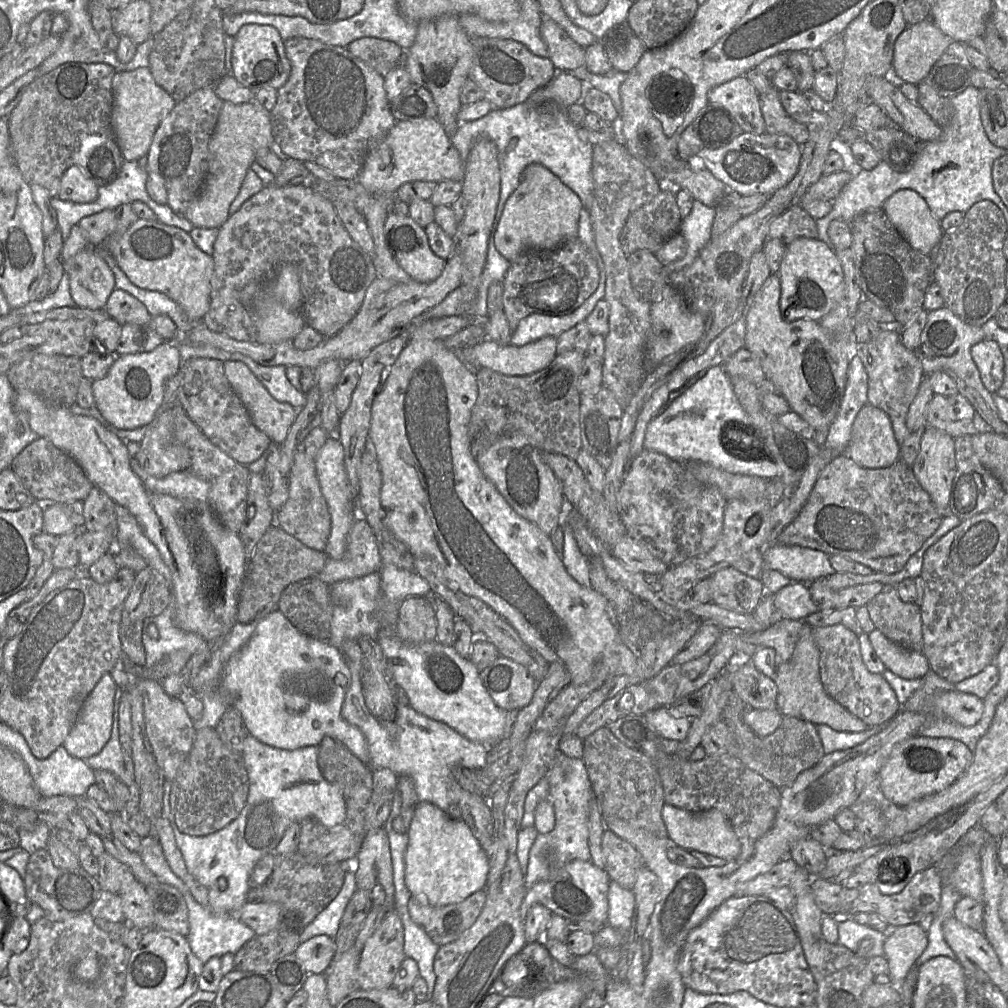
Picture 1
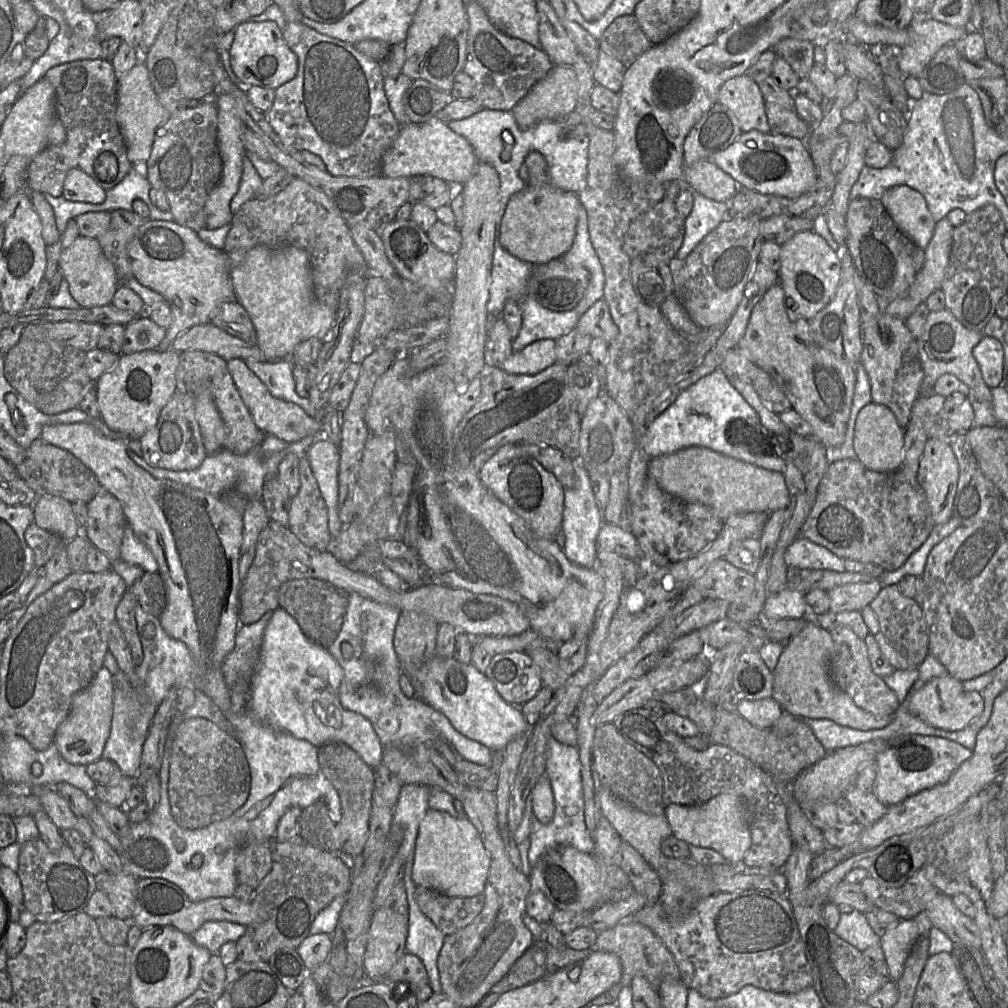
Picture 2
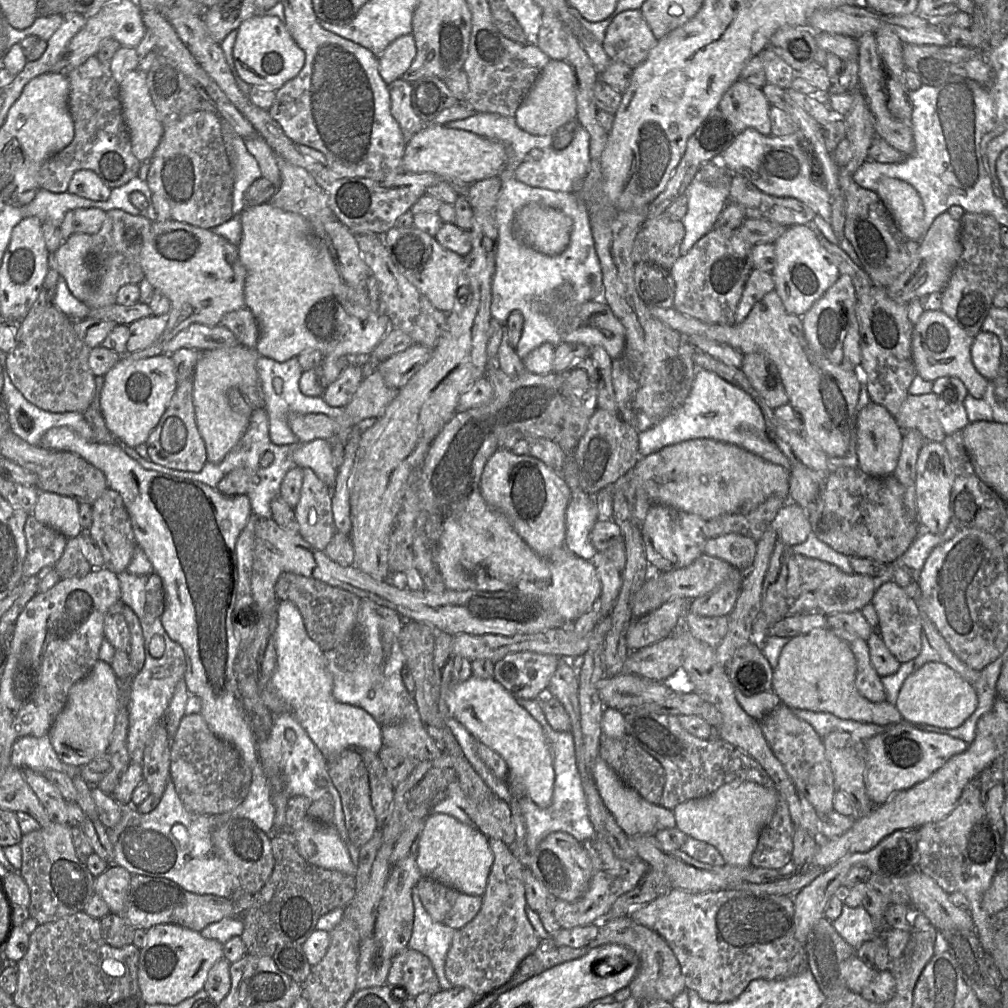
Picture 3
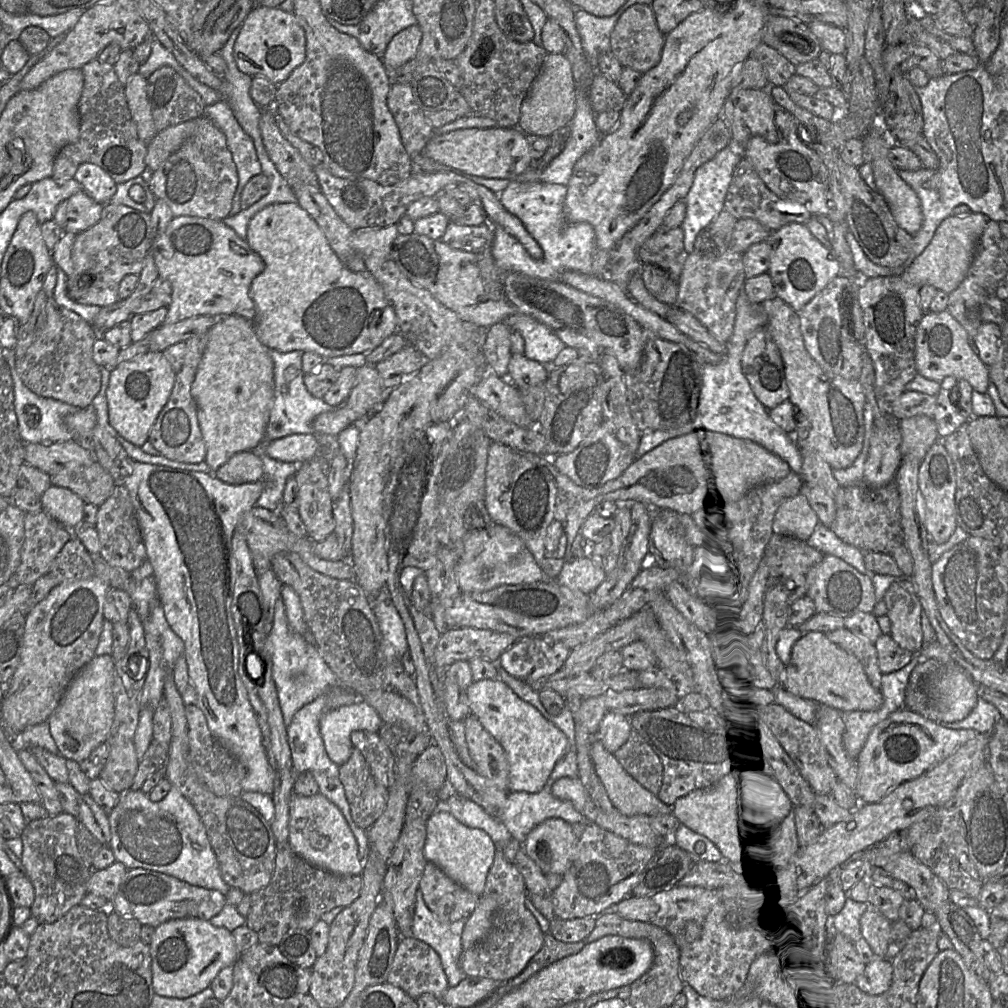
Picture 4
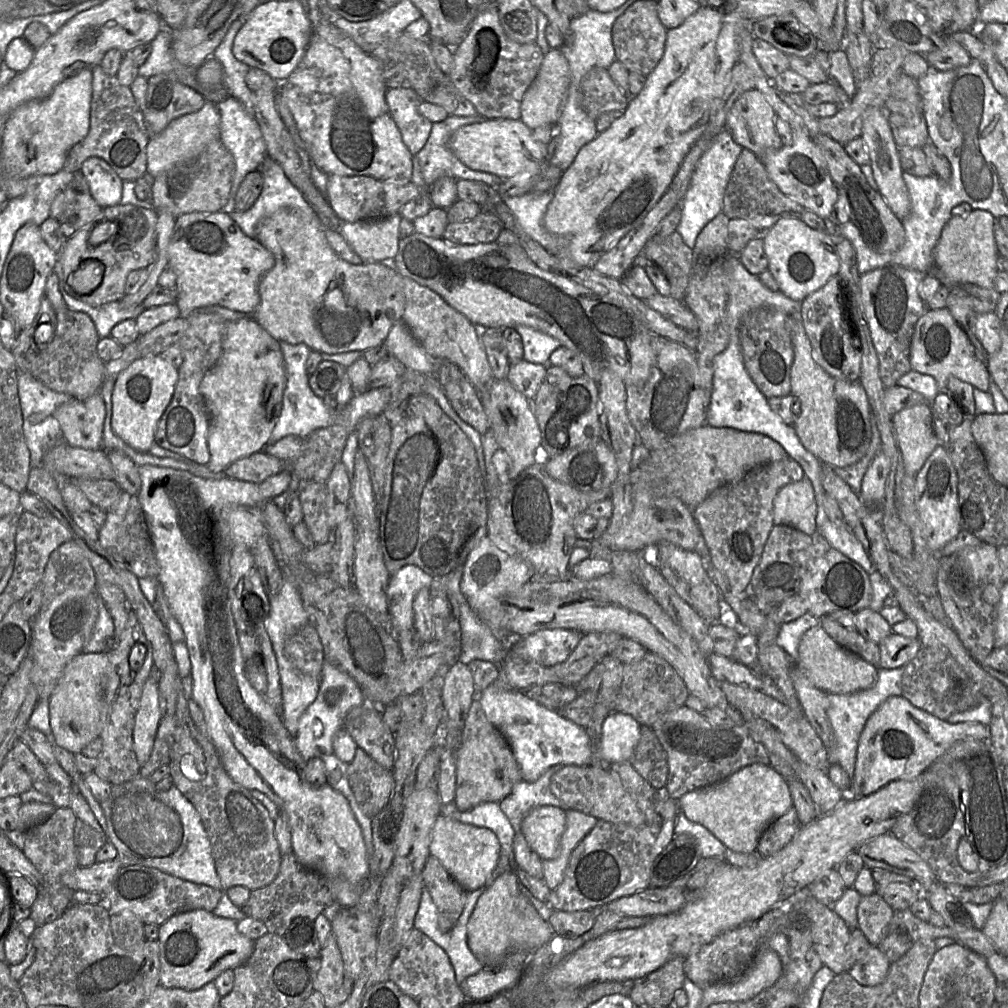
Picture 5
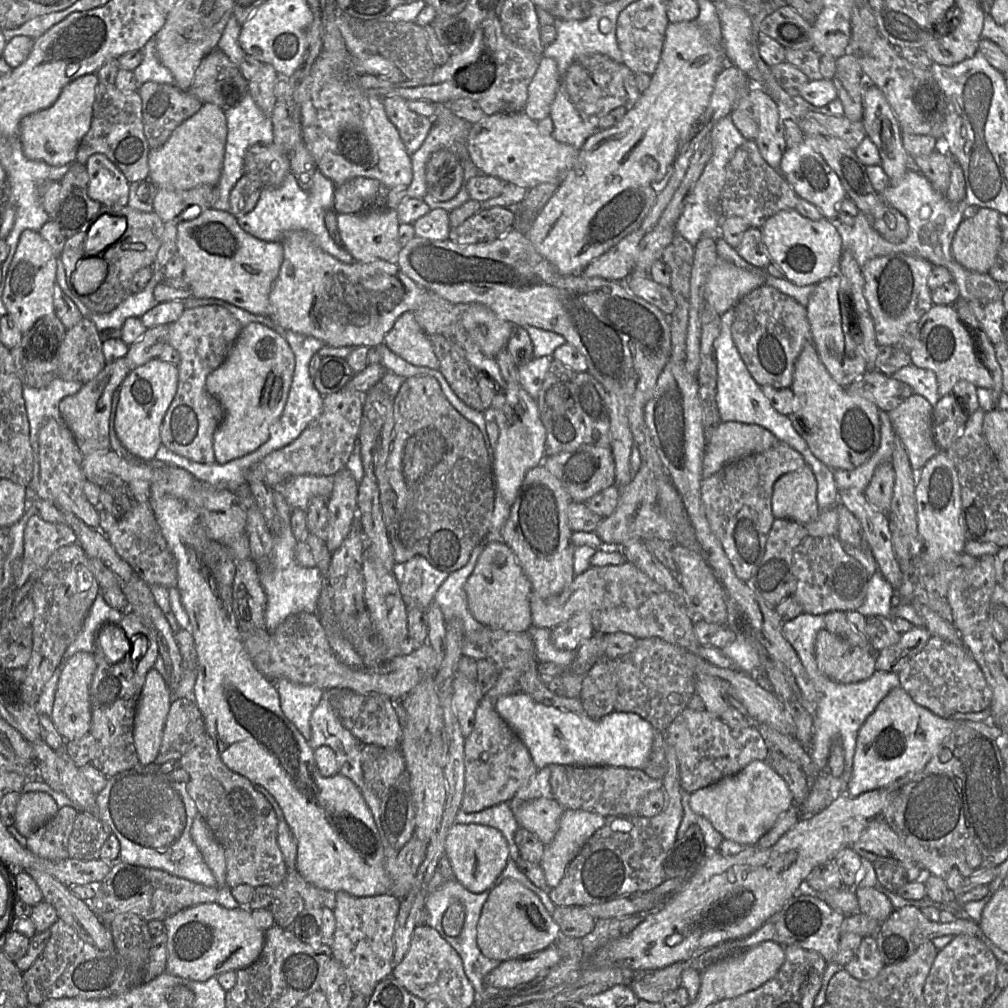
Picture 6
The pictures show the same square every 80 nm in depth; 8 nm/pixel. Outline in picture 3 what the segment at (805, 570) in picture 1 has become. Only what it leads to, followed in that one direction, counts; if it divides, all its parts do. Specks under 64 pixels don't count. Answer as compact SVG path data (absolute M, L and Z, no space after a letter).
M813 533L803 543L793 545L791 549L795 554L821 560L847 574L853 574L850 558L835 551L829 545L819 540Z

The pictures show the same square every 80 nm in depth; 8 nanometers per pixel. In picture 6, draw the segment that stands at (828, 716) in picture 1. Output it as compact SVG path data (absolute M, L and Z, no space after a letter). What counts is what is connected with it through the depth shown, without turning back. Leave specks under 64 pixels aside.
M826 629L816 636L815 656L819 670L839 683L864 681L876 671L875 655Z

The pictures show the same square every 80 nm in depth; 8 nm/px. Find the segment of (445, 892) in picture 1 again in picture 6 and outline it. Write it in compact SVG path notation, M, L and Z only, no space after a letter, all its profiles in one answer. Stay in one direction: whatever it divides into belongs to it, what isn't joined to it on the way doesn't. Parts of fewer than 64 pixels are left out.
M455 823L451 826L445 839L444 856L450 862L454 879L474 893L485 891L497 881L511 859L504 835L493 827L476 823Z

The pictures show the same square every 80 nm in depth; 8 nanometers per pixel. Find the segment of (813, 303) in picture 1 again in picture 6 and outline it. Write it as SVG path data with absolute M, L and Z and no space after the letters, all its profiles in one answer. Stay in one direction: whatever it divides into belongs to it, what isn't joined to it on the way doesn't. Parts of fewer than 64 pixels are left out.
M796 209L782 210L770 217L760 229L771 265L776 267L782 273L784 279L789 282L797 286L817 285L836 273L843 252L843 245L837 228L828 219L822 218L813 221L803 217Z

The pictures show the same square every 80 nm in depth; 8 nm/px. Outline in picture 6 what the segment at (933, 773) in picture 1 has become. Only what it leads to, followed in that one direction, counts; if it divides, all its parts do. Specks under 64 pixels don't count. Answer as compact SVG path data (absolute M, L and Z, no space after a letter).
M901 686L894 688L868 716L858 732L848 794L856 797L882 788L900 790L925 767L943 740L957 726L968 726L995 739L1001 738L1001 730L991 721L954 721L939 717L915 703Z

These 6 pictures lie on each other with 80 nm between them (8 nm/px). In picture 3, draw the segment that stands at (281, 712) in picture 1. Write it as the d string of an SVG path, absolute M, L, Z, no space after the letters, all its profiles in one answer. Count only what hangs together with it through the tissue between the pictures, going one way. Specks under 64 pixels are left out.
M289 600L278 602L274 641L277 662L271 686L288 705L289 712L305 729L326 760L333 760L346 749L366 749L379 753L382 748L382 727L364 709L341 703L332 694L333 678L327 667L324 651L309 637L303 617Z

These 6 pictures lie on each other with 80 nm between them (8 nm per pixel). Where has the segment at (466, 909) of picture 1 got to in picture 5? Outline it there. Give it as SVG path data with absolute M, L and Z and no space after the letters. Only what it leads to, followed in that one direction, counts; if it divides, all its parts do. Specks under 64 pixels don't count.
M433 856L427 859L422 877L425 889L437 907L439 927L443 932L449 932L463 913L467 891Z

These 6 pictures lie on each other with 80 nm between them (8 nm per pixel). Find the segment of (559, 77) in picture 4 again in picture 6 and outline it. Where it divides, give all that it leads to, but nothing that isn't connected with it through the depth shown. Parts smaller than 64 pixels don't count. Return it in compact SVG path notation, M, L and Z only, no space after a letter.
M543 56L528 87L528 97L523 112L536 122L548 117L559 83L556 61Z

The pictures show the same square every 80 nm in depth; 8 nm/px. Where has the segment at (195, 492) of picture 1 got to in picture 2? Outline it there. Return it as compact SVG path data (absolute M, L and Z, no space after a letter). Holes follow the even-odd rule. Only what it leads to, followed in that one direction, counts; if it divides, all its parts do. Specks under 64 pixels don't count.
M310 436L302 442L291 443L286 449L264 455L261 445L256 446L246 454L238 455L227 449L221 449L215 454L207 455L202 464L194 470L175 471L150 466L142 457L127 448L129 458L139 467L158 479L168 479L212 495L221 495L225 491L239 492L249 499L262 500L263 486L267 479L278 475L278 467L288 453L294 453L299 458L307 453L309 447L316 441L317 436ZM266 456L269 456L266 459Z

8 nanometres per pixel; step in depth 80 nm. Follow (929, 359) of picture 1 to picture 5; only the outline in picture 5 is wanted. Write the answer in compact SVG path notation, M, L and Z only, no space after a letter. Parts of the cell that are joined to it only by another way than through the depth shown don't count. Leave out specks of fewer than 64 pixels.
M946 308L931 310L918 319L910 345L911 370L932 376L939 392L946 391L950 378L957 378L983 392L988 392L991 378L986 367L986 359L979 359L975 348L961 326Z

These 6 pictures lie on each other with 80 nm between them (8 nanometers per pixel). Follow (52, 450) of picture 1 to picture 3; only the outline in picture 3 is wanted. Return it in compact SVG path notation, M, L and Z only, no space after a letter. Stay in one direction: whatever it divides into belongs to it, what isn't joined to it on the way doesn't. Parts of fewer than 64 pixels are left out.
M57 451L50 467L36 474L36 489L92 505L108 489L104 473L85 459L68 451Z

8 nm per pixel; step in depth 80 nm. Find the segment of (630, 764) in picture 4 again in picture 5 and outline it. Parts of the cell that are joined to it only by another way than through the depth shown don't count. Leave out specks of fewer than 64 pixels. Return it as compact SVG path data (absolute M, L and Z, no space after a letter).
M641 725L640 738L629 761L654 789L666 791L669 773L667 753L651 727Z

